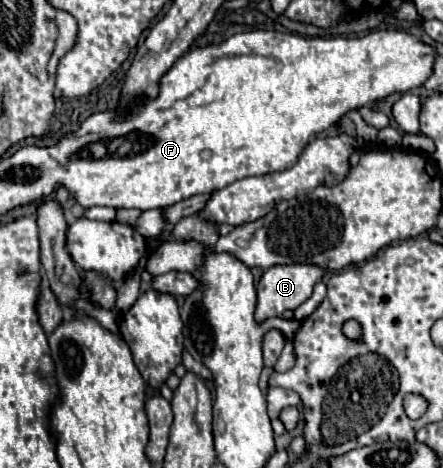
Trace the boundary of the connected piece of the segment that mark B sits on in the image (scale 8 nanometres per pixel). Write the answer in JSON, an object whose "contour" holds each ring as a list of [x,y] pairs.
{"contour":[[[289,264],[289,266],[273,266],[269,268],[259,284],[257,284],[257,310],[255,310],[255,320],[265,322],[269,318],[281,316],[285,310],[295,310],[299,308],[313,292],[313,286],[317,280],[323,278],[323,270],[313,266],[313,264]]]}

